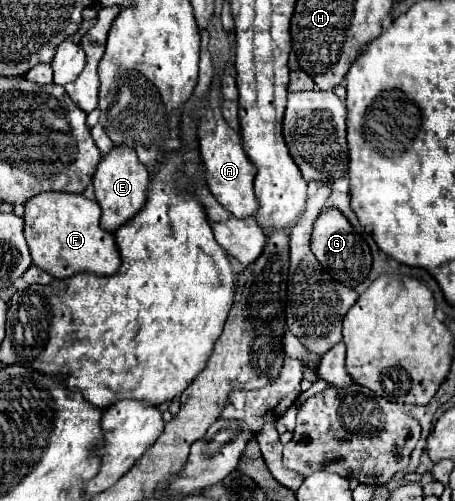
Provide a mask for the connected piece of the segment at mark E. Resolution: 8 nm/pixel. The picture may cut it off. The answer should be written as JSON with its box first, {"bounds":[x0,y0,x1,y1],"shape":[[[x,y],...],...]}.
{"bounds":[93,146,149,232],"shape":[[[115,146],[111,154],[105,154],[97,166],[93,186],[95,196],[101,206],[101,226],[107,232],[115,232],[123,224],[127,224],[147,202],[147,190],[149,190],[149,170],[137,160],[135,150],[129,146]]]}

